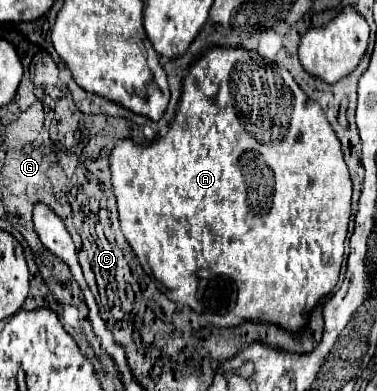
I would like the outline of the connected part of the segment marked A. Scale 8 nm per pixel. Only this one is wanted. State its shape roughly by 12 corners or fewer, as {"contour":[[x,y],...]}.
{"contour":[[212,48],[110,154],[166,296],[300,334],[352,184],[286,68]]}

